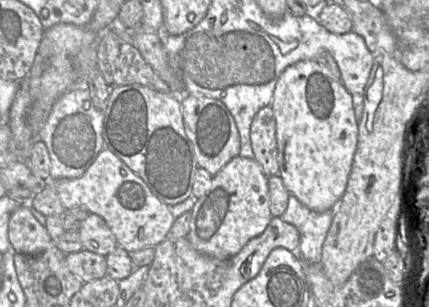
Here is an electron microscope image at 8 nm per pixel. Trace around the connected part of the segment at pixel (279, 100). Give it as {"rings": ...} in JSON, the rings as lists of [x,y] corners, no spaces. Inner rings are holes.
{"rings":[[[316,60],[287,67],[271,102],[276,120],[279,176],[290,195],[316,212],[336,208],[346,191],[358,144],[358,121],[351,94]]]}

